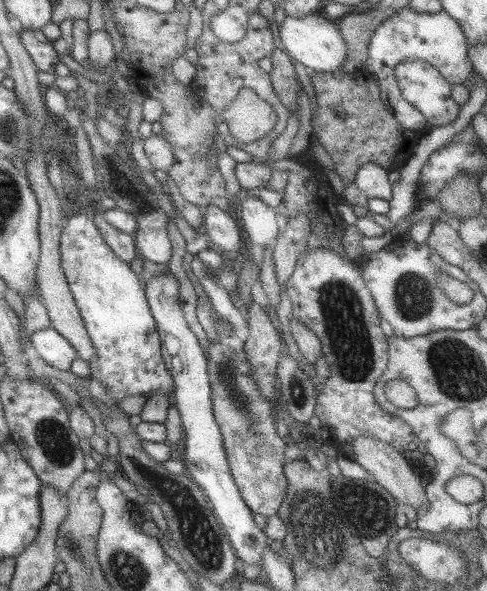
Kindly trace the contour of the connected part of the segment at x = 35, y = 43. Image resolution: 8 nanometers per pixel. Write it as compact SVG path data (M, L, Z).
M22 30L18 33L21 45L29 54L37 71L54 75L57 53L40 30Z

